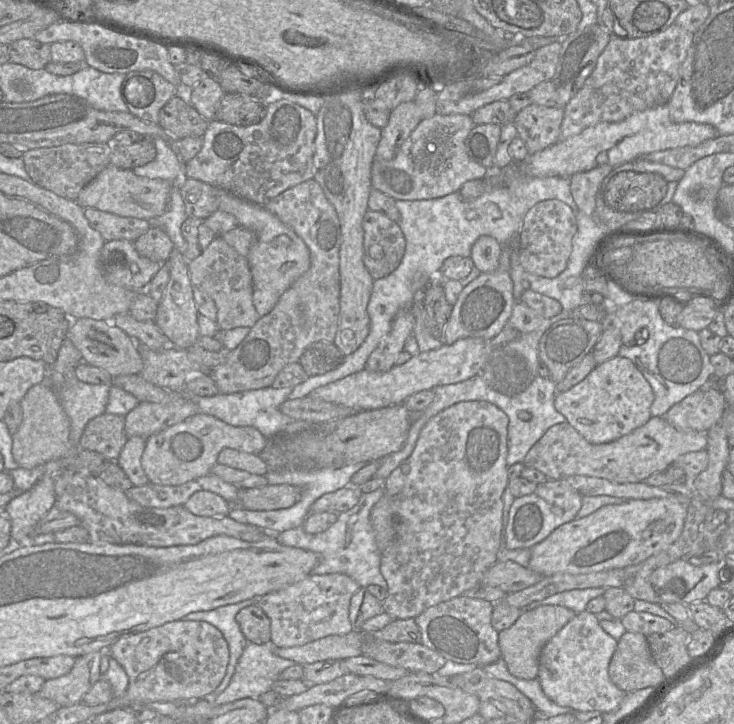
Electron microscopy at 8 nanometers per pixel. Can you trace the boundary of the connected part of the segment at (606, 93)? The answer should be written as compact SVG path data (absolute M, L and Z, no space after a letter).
M676 23L653 36L634 39L612 37L592 73L564 108L561 139L577 135L600 122L619 122L633 113L667 104L677 87L680 69L688 56L693 37L694 33Z

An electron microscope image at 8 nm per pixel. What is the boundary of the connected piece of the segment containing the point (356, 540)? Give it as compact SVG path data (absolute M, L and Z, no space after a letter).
M384 486L373 492L361 492L358 503L351 509L339 513L337 520L321 533L308 534L301 525L277 534L276 539L284 546L301 548L318 554L319 562L312 570L312 574L342 573L354 579L360 587L366 588L375 584L387 589L387 582L380 571L381 552L376 545L370 522L371 510L383 495Z

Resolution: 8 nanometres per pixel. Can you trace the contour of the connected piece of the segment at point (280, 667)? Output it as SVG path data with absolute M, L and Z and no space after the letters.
M271 640L265 644L248 642L240 656L228 687L214 701L216 705L231 703L244 698L259 698L271 690L285 669L295 662L274 652Z

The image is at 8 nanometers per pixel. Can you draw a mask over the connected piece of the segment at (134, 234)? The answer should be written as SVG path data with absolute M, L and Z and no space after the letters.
M84 208L84 215L90 226L98 231L105 241L128 240L133 242L150 228L147 220L122 217L93 208Z

